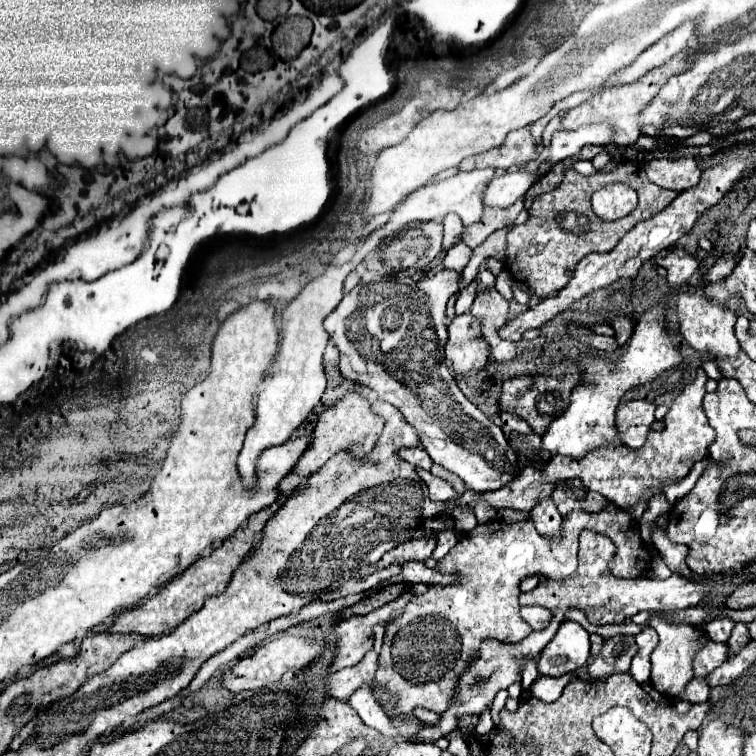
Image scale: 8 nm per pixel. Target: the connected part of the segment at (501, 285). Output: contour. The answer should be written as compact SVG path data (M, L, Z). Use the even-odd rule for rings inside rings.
M504 269L504 271L496 277L496 291L498 291L504 299L514 301L514 297L512 297L512 289L510 289L510 279L512 279L512 275Z

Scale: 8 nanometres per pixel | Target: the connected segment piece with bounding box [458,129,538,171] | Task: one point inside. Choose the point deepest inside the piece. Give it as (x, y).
(519, 147)

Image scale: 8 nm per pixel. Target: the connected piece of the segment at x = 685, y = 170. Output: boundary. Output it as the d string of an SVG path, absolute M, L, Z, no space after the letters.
M692 157L678 159L678 161L654 159L654 161L648 161L644 169L648 173L648 179L664 189L684 191L694 187L700 179L700 169Z

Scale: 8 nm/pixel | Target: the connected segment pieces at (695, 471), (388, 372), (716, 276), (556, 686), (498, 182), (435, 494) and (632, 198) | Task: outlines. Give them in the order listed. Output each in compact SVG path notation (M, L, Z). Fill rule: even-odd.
M706 457L706 459L702 459L700 463L696 463L694 467L692 467L692 471L690 471L690 475L682 481L682 483L678 483L678 485L670 485L670 487L666 487L662 493L666 495L666 499L670 501L670 503L676 503L678 499L682 499L694 485L696 485L696 481L698 481L698 477L702 475L702 471L706 469L706 467L710 467L714 463L714 459L710 459L710 457Z
M442 269L430 277L422 277L420 281L412 277L392 277L376 283L358 283L350 293L344 295L340 307L328 315L324 327L340 351L340 373L354 383L376 391L378 399L398 407L408 423L420 431L422 445L428 455L432 455L434 463L454 471L468 489L486 493L508 485L516 475L520 475L522 467L502 429L466 399L444 363L444 343L448 337L446 305L448 299L458 291L458 277L460 275L456 271Z
M724 255L722 259L718 259L718 263L706 273L706 279L710 283L716 283L716 281L722 281L724 277L728 277L732 273L732 269L736 267L734 263L734 257L732 255Z
M564 675L564 677L556 677L556 679L554 677L538 677L532 683L530 691L540 701L552 703L552 701L556 701L562 695L562 689L566 687L566 683L570 683L570 679L572 679L572 675Z
M514 171L514 173L504 173L498 175L490 181L486 195L484 195L484 205L488 207L510 207L514 205L520 197L526 195L526 191L540 179L538 171Z
M420 469L418 475L426 481L432 501L452 501L452 499L458 497L456 491L454 491L454 487L452 487L448 481L444 481L444 479L440 479L440 477L434 477L430 471Z
M608 183L592 195L592 209L602 221L616 221L635 209L638 195L628 183Z

